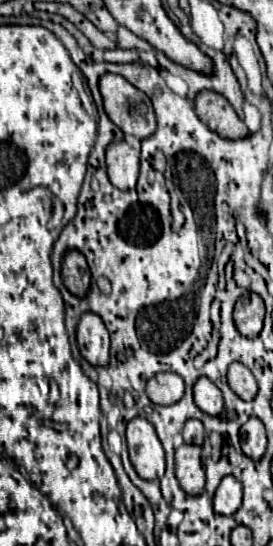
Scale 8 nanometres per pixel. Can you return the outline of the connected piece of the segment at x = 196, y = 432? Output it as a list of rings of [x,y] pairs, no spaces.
[[[188,420],[188,422],[184,424],[182,436],[184,436],[184,442],[186,442],[186,444],[202,446],[202,442],[204,442],[204,438],[206,438],[202,422],[200,422],[200,420]]]

